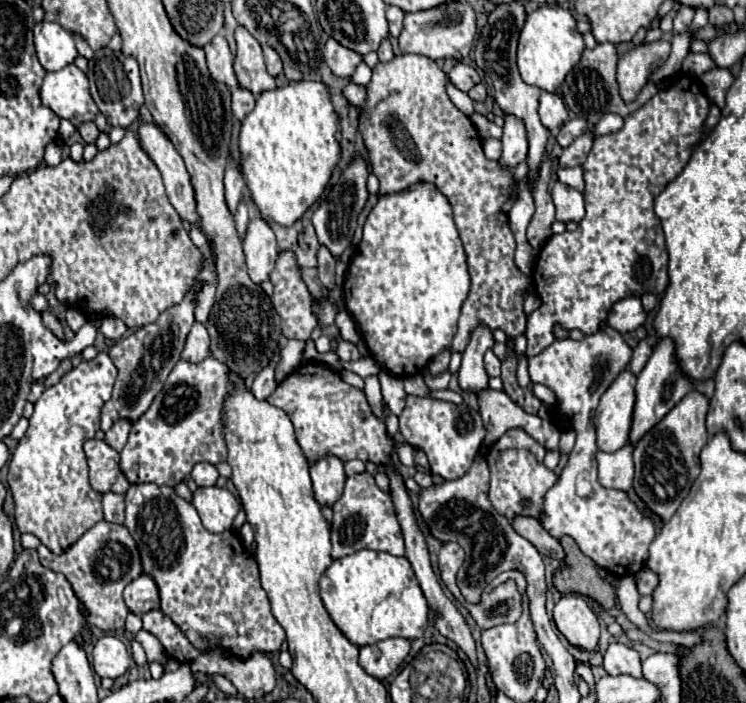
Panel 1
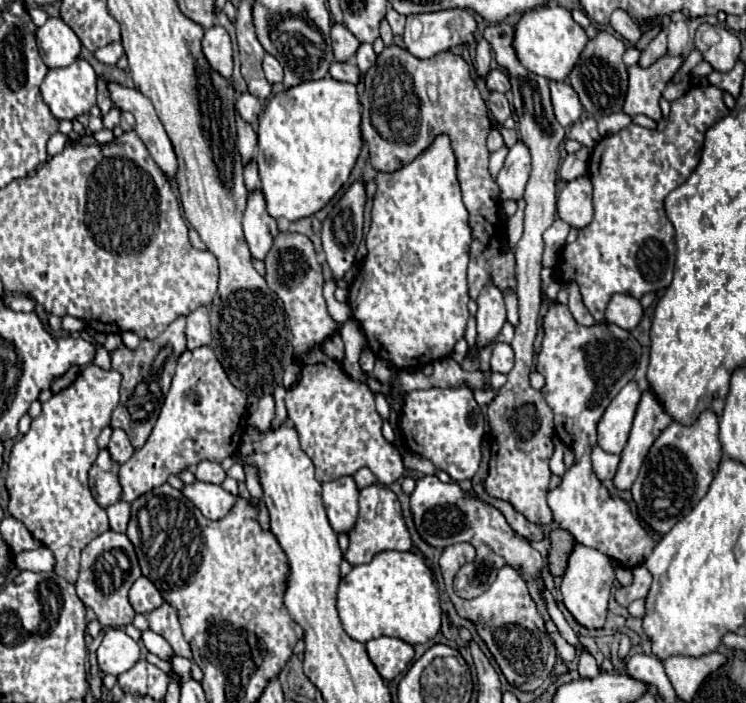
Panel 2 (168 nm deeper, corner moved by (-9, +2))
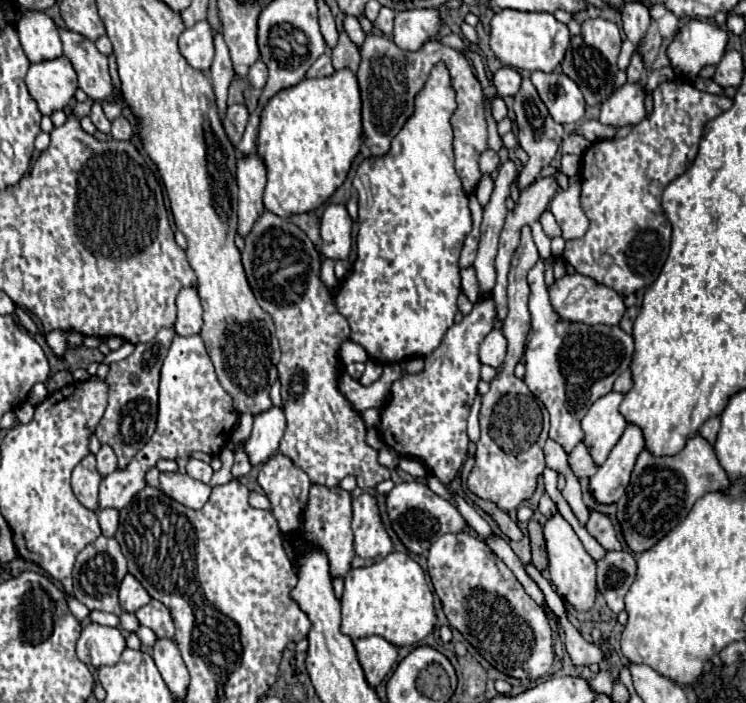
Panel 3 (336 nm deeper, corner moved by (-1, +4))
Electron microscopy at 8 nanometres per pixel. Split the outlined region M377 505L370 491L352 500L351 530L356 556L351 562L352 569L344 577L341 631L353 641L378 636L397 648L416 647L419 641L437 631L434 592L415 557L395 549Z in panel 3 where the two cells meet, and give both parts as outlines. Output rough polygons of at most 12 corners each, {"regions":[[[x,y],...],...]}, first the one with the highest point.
{"regions":[[[370,491],[352,500],[352,568],[396,550]],[[395,550],[344,577],[341,631],[416,647],[437,631],[431,583]]]}

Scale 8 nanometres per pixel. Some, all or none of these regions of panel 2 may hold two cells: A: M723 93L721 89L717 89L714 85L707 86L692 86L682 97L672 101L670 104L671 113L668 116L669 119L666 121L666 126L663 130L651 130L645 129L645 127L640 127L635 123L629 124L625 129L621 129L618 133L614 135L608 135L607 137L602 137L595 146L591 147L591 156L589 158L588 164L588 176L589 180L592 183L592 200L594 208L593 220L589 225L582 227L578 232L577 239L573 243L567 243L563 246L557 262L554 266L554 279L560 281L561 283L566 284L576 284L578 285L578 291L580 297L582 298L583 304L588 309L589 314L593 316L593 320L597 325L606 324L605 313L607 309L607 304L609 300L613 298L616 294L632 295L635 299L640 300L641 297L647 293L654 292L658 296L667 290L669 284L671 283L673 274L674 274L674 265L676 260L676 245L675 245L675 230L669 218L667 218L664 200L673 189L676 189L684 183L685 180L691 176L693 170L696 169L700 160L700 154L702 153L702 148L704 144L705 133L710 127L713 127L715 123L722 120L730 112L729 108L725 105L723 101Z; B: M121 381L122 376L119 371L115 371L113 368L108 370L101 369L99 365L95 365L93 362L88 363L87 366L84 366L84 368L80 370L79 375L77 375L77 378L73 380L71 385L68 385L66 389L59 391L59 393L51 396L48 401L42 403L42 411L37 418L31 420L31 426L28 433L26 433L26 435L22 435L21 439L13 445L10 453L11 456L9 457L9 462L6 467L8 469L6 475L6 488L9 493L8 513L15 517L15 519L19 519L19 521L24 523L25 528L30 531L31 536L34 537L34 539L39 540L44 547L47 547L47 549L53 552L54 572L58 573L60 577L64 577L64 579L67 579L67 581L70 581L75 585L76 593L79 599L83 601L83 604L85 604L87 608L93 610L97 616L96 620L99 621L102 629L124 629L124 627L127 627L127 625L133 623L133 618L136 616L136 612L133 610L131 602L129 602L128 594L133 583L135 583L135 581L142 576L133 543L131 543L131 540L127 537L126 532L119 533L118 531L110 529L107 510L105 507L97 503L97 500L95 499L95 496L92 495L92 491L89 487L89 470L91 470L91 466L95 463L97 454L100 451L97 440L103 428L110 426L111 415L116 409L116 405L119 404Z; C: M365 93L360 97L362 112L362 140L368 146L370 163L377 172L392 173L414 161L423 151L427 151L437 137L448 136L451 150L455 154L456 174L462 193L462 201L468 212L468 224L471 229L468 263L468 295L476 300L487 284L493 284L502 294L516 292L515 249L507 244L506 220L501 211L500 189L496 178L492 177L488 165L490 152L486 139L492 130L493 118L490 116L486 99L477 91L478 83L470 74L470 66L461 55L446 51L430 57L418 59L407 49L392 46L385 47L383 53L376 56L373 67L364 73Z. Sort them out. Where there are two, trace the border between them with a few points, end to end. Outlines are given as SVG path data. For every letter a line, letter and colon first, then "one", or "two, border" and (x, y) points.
A: one
B: two, border (109, 529), (95, 536), (80, 551), (75, 583)
C: one

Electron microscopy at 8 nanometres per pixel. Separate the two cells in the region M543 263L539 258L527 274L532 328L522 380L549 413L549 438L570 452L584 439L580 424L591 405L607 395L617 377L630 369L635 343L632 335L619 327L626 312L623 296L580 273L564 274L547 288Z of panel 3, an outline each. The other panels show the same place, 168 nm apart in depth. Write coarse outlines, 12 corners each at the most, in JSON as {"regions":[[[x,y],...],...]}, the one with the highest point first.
{"regions":[[[543,263],[527,274],[522,380],[570,452],[630,369],[618,325],[561,321]],[[580,273],[548,288],[561,321],[620,325],[624,297]]]}

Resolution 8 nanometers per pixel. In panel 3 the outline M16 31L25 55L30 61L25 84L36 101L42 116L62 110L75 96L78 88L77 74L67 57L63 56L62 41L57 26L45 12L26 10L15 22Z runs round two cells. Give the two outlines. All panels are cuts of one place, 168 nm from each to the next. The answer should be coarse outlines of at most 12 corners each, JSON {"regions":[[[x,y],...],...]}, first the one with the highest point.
{"regions":[[[26,10],[15,26],[30,64],[63,56],[57,26]],[[65,56],[30,64],[25,84],[42,116],[78,88]]]}

